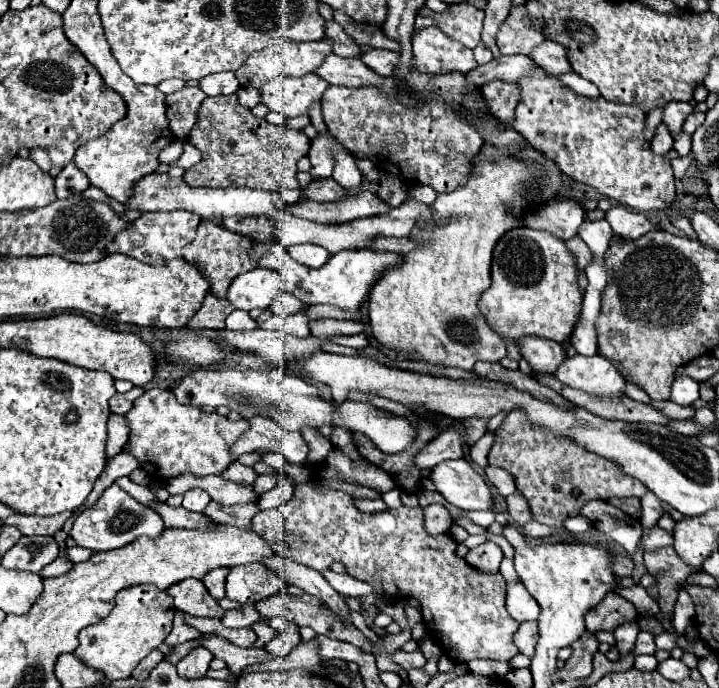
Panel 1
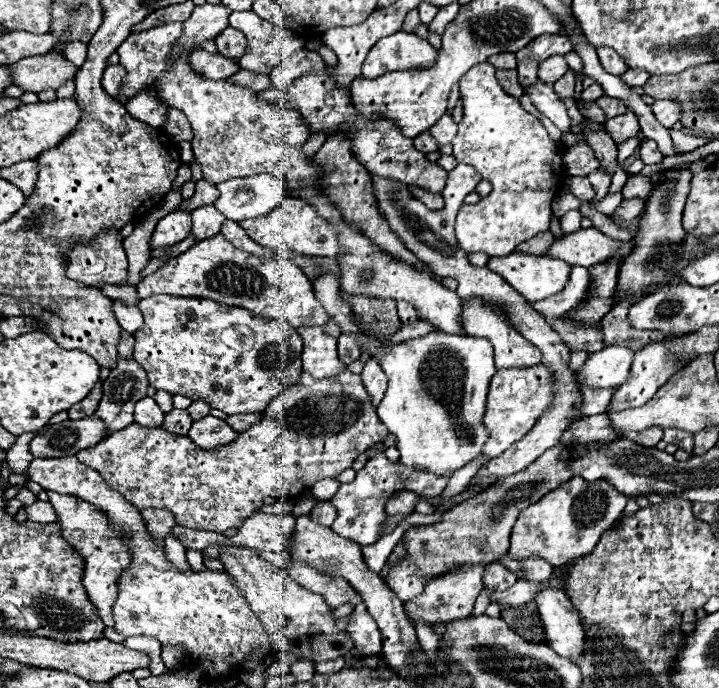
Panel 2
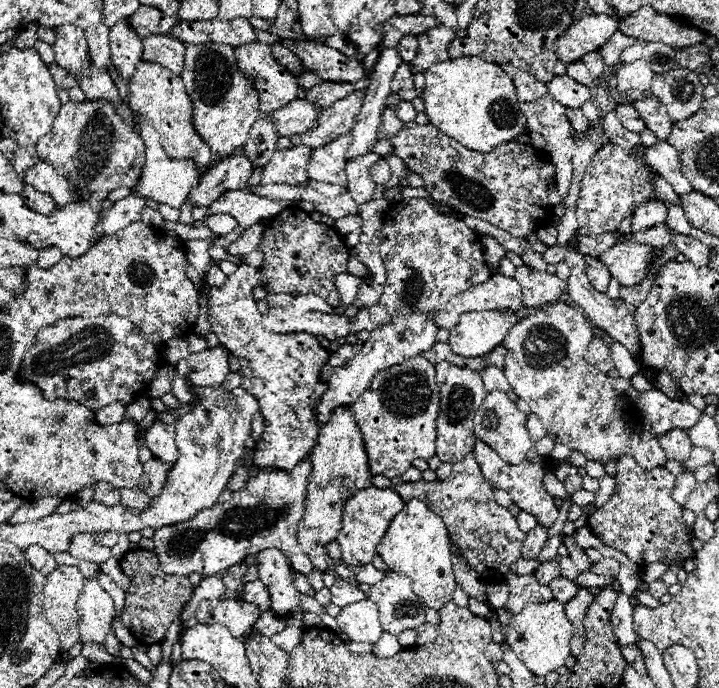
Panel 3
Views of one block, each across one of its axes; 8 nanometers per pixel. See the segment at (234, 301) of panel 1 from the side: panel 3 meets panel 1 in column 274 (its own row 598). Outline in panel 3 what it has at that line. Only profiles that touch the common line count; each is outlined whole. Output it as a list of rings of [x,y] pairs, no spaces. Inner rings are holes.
[[[270,548],[258,554],[258,574],[260,580],[268,586],[270,610],[276,616],[290,616],[294,612],[300,612],[300,592],[292,584],[292,568],[280,550]]]

